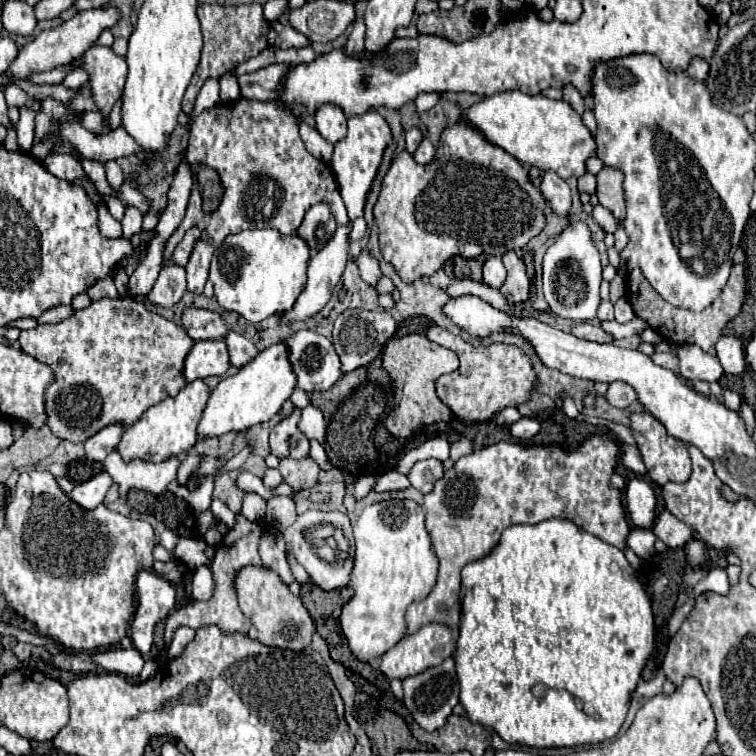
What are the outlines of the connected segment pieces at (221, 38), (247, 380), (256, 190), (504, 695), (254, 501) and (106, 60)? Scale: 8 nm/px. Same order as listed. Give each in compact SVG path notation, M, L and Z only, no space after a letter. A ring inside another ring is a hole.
M201 4L197 10L201 30L203 30L203 52L201 62L197 66L197 72L193 74L193 80L183 96L183 112L193 112L195 98L207 78L221 78L227 70L233 66L261 54L265 48L269 48L267 34L271 30L269 22L263 16L261 4L245 4L245 6L219 6L219 4Z
M285 344L269 346L267 350L259 352L257 358L251 360L247 366L239 368L237 374L223 378L207 400L201 422L197 426L199 438L207 440L227 432L241 432L261 422L269 422L295 390L297 380L293 378L293 370L289 370L287 356L289 352L285 350Z
M239 98L231 104L217 104L203 110L193 118L185 162L201 162L217 170L225 188L221 206L211 214L211 222L205 228L209 242L195 246L185 266L187 290L195 296L203 294L213 250L215 246L221 246L227 234L255 228L277 228L281 234L293 234L303 220L303 214L319 202L331 206L339 224L349 220L331 166L305 148L299 138L297 118L279 102Z
M545 520L539 524L521 524L509 526L499 544L483 558L469 562L463 568L461 582L461 632L455 650L457 676L461 684L461 704L467 710L471 722L479 722L483 726L493 728L505 742L523 744L533 748L563 748L563 746L583 746L583 744L599 744L607 738L613 738L627 716L629 700L641 679L641 670L655 645L655 622L649 596L643 590L643 584L637 580L637 572L625 560L625 554L603 542L601 538L581 530L569 520ZM545 684L545 696L537 698L533 694L533 686Z
M245 494L243 498L243 516L253 520L253 522L265 522L265 510L267 510L267 502L257 496L257 494Z
M91 46L83 54L83 70L89 72L93 98L101 112L109 116L111 106L123 94L127 80L127 62L111 48Z

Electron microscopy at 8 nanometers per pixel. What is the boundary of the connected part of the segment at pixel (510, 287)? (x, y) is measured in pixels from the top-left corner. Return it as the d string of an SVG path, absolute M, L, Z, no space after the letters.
M509 252L503 256L503 264L507 268L507 280L499 292L507 298L509 304L525 302L529 298L529 278L525 274L523 260L515 252Z

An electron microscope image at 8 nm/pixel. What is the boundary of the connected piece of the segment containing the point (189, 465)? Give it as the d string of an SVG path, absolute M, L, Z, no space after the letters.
M185 454L185 456L183 456L181 466L179 466L179 470L177 470L177 482L179 482L181 486L185 486L187 480L189 480L189 476L197 472L197 468L201 466L201 460L203 460L203 458L201 458L199 454Z

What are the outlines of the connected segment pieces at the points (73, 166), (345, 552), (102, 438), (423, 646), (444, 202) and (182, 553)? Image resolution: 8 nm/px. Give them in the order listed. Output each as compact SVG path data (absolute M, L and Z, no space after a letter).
M52 154L42 162L43 166L54 176L67 180L67 182L75 182L75 180L87 180L93 184L93 180L87 176L87 172L83 170L81 162L77 162L75 158L68 154Z
M307 510L297 516L295 524L285 530L285 542L289 542L297 562L307 570L311 580L323 590L337 590L347 586L349 570L353 566L353 532L347 514Z
M107 426L105 430L97 432L93 438L85 442L85 458L103 462L105 456L115 450L121 434L123 434L123 426Z
M427 624L423 628L419 628L415 634L405 636L401 642L397 642L391 650L387 650L381 656L381 672L389 678L389 680L405 680L409 676L417 676L421 672L425 672L431 666L439 666L445 658L449 658L453 652L453 638L451 638L451 630L443 624Z
M457 122L441 134L441 144L431 164L421 166L407 152L397 154L387 176L383 178L381 194L373 210L379 226L381 254L407 284L435 274L453 256L471 260L479 254L503 256L507 250L519 252L531 238L543 232L545 212L547 202L529 178L527 168L521 166L511 154L505 154L499 146L485 142L485 138L481 138L481 134L477 134L471 126L465 126L465 122Z
M179 538L175 546L175 558L185 562L189 568L197 568L201 564L207 564L207 556L203 554L203 550L203 538Z

